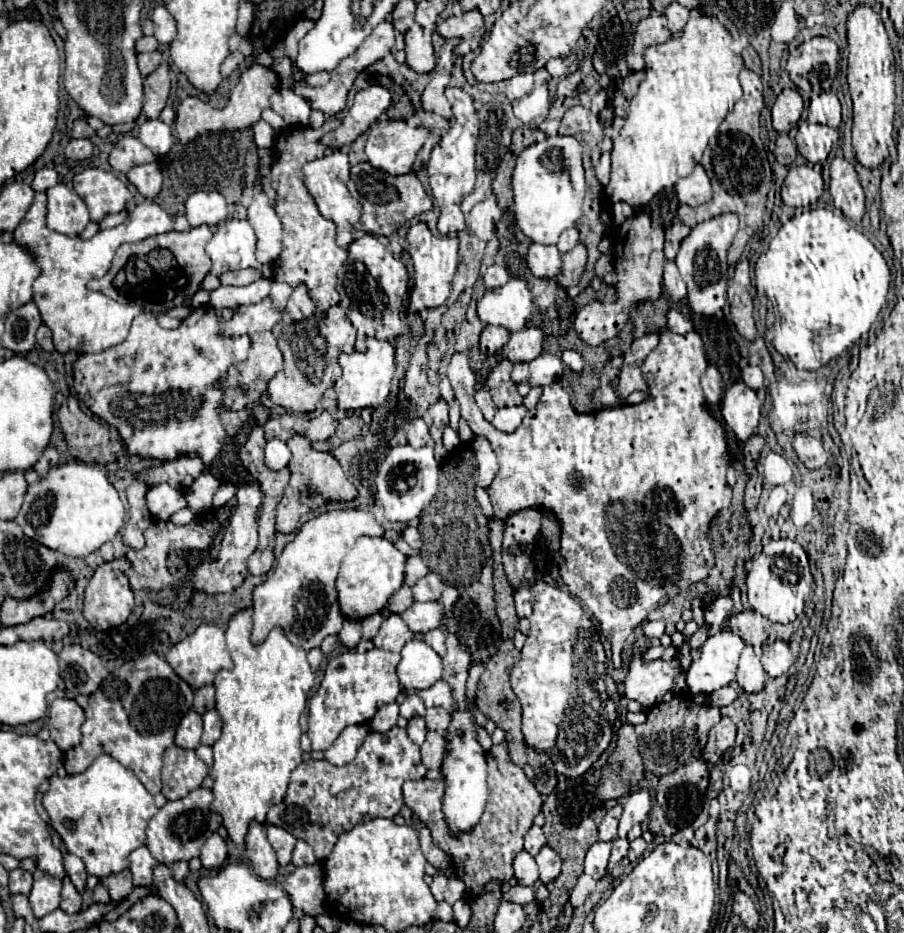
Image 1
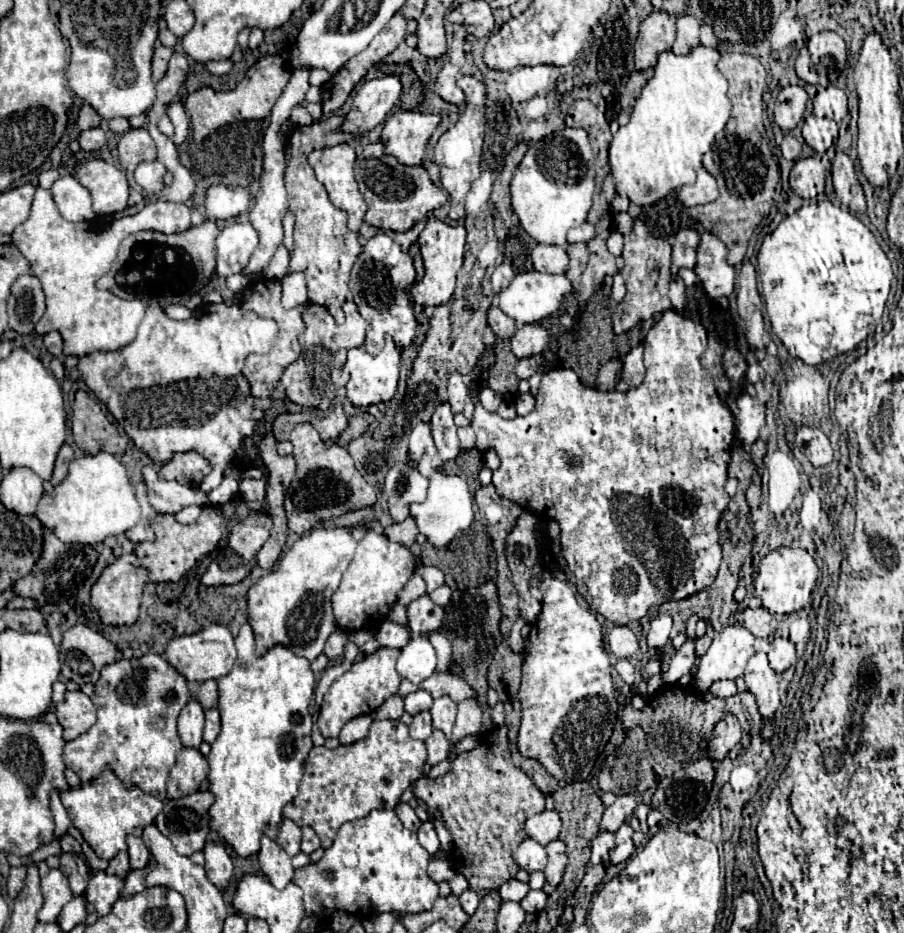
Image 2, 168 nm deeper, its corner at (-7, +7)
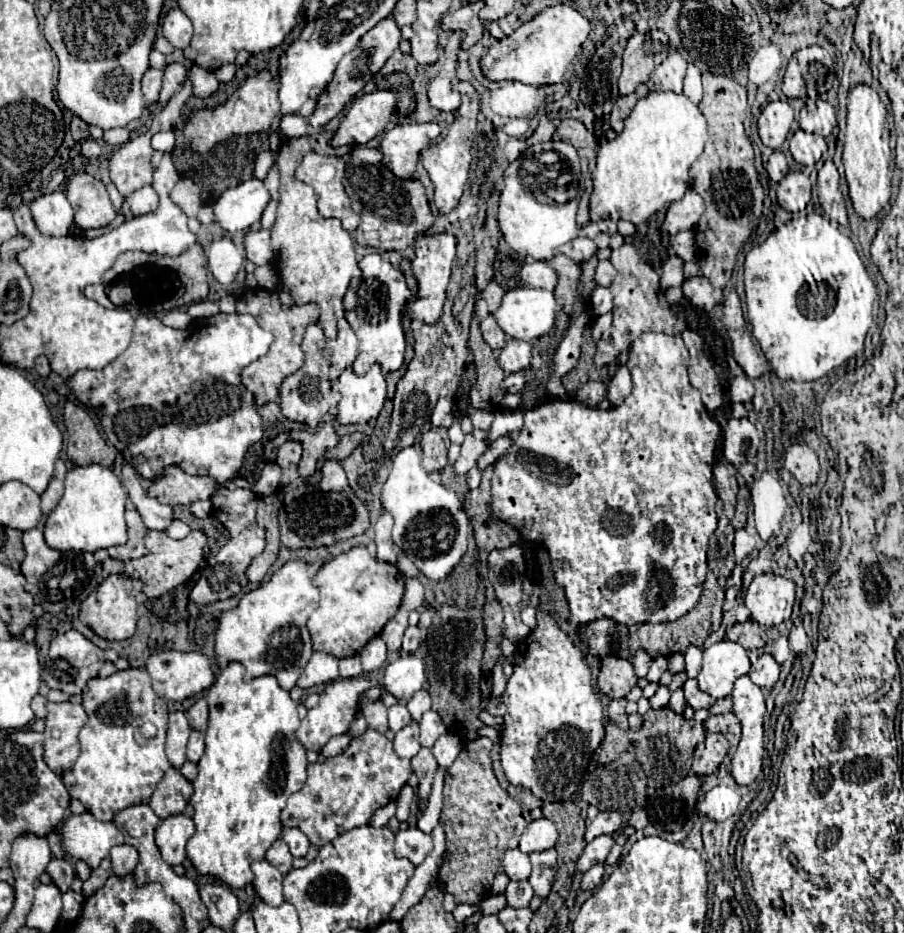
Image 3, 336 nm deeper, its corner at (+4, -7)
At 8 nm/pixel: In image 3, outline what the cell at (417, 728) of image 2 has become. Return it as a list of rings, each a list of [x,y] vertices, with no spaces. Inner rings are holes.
[[[409,722],[405,728],[401,728],[393,738],[393,750],[399,758],[413,758],[421,746],[419,746],[419,724]]]

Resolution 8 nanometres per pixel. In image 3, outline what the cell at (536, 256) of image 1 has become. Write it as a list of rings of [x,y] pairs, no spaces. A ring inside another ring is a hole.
[[[527,262],[519,270],[521,282],[527,288],[543,288],[543,290],[553,290],[557,284],[555,270],[547,266],[545,262]]]

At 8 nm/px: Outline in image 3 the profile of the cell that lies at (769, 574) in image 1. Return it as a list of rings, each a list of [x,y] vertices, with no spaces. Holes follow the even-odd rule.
[[[775,574],[755,576],[745,594],[745,606],[751,610],[751,620],[763,628],[771,628],[787,620],[791,616],[793,600],[795,584]]]

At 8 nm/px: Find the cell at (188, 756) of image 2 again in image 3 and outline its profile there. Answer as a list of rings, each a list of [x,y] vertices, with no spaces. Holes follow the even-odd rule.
[[[169,768],[161,782],[157,784],[153,796],[151,796],[151,808],[153,812],[163,820],[173,814],[181,814],[183,808],[187,806],[187,800],[193,794],[191,782],[187,782],[179,770]]]

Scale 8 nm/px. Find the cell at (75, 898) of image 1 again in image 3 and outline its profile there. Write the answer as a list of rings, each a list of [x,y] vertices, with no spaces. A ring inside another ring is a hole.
[[[53,858],[47,866],[47,874],[53,878],[55,886],[61,892],[67,892],[71,888],[73,878],[75,878],[75,866],[65,858]]]

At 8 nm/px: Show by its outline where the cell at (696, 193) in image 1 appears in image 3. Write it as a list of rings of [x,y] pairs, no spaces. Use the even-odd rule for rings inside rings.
[[[691,188],[685,192],[683,200],[673,202],[667,210],[667,218],[663,222],[663,228],[669,234],[677,234],[683,230],[693,230],[699,222],[699,216],[705,212],[705,202],[703,198],[693,192]]]

